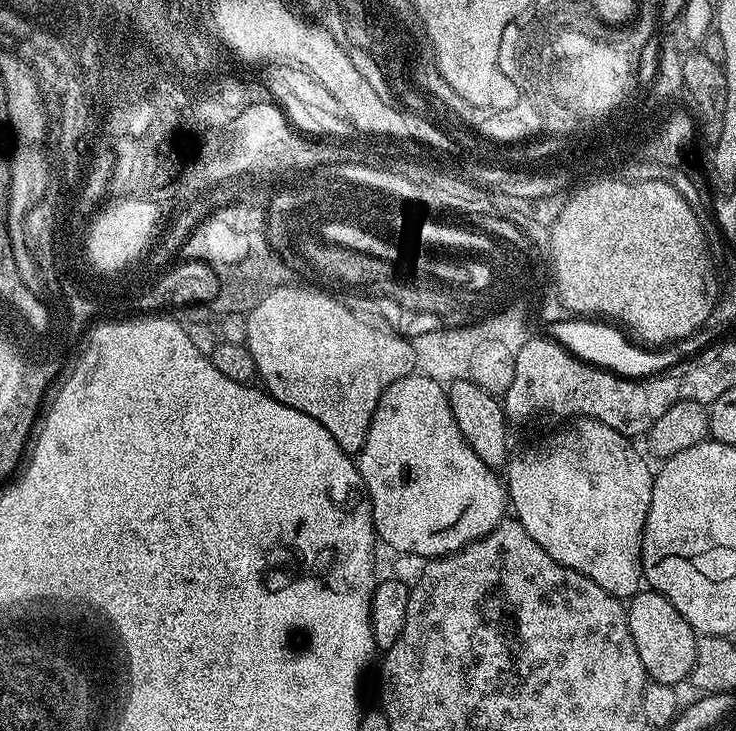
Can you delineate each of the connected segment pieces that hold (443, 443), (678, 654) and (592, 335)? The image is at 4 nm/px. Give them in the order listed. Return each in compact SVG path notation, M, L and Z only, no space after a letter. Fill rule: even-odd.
M413 374L406 378L398 378L398 382L394 382L384 391L374 410L370 430L366 434L364 451L359 453L358 467L364 484L368 488L368 497L372 503L372 524L376 527L379 543L381 545L389 544L396 552L409 552L412 556L424 556L423 558L449 556L451 552L460 552L468 544L481 540L486 534L490 534L496 529L500 525L500 521L505 519L510 508L505 481L501 477L500 480L496 477L499 476L497 469L486 466L486 462L482 462L482 458L478 458L478 454L474 454L474 450L470 450L466 438L462 438L462 430L458 430L458 422L454 422L454 414L450 410L445 385L438 380L431 380L428 376Z
M641 590L631 597L626 604L630 638L638 646L638 658L642 658L647 679L657 684L680 686L692 675L696 657L698 633L692 629L690 622L674 610L674 606L660 592Z
M596 318L568 319L572 320L560 320L553 326L552 332L550 332L551 339L558 341L567 352L572 352L578 359L584 360L588 364L594 364L597 368L607 368L610 372L617 372L619 376L639 378L663 372L678 359L675 347L660 346L653 350L651 347L641 346L639 343L631 344L619 332L621 329L611 323L601 322Z

